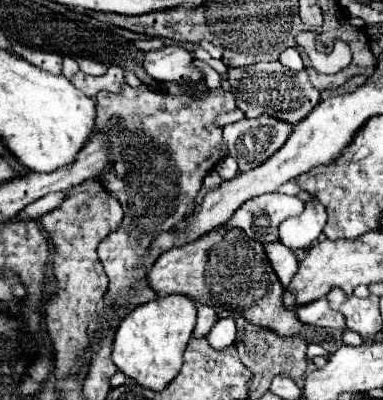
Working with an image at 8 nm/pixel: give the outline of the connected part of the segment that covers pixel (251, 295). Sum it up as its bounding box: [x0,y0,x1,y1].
[146,226,336,344]

